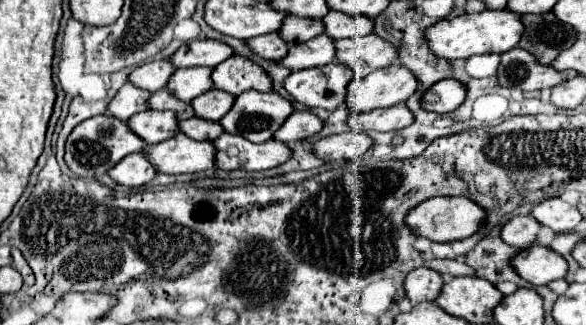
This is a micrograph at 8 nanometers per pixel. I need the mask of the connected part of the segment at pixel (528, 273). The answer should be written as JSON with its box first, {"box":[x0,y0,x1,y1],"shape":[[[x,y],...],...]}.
{"box":[511,245,567,285],"shape":[[[531,245],[515,253],[515,257],[511,257],[511,267],[531,285],[547,285],[549,281],[563,279],[567,273],[567,261],[541,245]]]}

